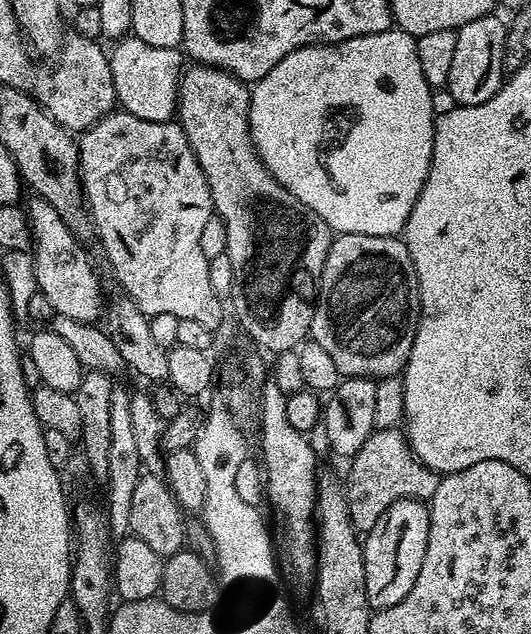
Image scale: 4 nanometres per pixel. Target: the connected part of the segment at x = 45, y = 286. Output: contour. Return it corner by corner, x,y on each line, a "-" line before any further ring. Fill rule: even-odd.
37,196
30,198
26,213
28,227
32,230
30,253
34,260
34,276
38,276
38,291
46,294
54,315
61,314
70,316
70,320
95,323
96,317
101,317
105,302
100,295
100,280
87,252
52,204

